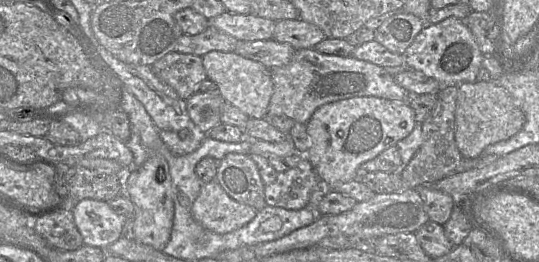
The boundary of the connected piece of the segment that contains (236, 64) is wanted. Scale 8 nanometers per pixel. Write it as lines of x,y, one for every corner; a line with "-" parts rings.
211,51
202,56
202,62
207,78
216,83
226,103
237,107
249,118
263,119
266,117
273,94
270,69
235,52

